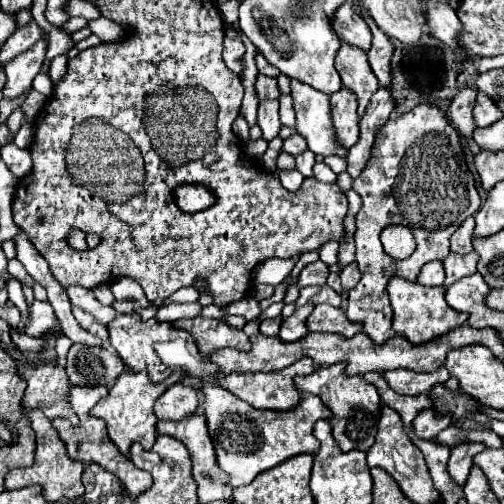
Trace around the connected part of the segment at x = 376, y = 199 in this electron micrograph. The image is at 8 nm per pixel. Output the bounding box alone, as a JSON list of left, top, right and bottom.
[347,103,480,343]

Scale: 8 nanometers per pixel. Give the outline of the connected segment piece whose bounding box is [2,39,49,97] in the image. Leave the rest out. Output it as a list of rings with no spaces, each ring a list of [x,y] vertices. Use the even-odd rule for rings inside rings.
[[[40,39],[36,45],[32,45],[32,49],[20,53],[18,57],[10,59],[4,65],[4,71],[8,75],[8,83],[2,89],[4,97],[18,97],[18,95],[22,95],[24,91],[28,91],[32,87],[32,81],[40,73],[40,69],[42,73],[48,71],[49,65],[44,64],[46,49],[48,49],[46,39]]]

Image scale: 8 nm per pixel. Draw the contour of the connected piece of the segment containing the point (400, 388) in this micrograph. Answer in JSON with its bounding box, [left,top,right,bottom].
[384,367,448,395]

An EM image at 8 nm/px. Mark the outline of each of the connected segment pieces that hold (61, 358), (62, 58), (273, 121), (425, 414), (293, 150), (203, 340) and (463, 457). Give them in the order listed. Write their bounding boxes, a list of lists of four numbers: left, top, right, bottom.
[[56,335,72,365],[50,54,68,83],[258,99,282,141],[412,409,452,439],[282,135,306,157],[174,317,250,355],[448,443,486,485]]

